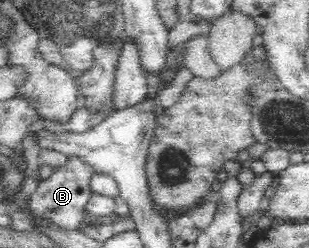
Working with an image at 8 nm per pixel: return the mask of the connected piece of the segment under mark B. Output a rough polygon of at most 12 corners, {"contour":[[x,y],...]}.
{"contour":[[81,156],[31,193],[32,214],[81,230],[95,170]]}

